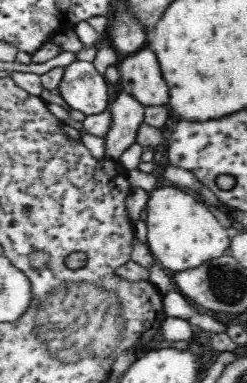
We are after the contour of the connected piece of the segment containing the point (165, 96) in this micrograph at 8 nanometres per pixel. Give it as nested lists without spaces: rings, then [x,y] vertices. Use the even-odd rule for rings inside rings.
[[[143,48],[131,54],[121,61],[118,71],[122,91],[145,106],[166,105],[170,101],[170,89],[152,49]]]

